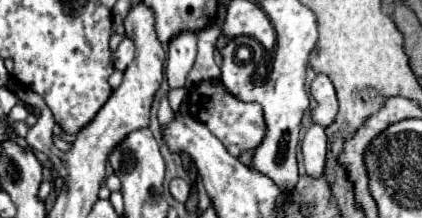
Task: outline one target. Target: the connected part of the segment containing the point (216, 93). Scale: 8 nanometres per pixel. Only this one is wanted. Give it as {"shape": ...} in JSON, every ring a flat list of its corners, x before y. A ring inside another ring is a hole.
{"shape":[[211,79,211,81,203,81,197,85,195,91,203,91,203,113,201,113,201,121,209,127,209,131,227,147,227,151,235,157,239,157,243,151,247,149,255,149,255,145,259,145,259,141,263,141,263,133,267,131,267,123,263,121,263,111,255,109,259,107,257,103,243,103,237,97,233,97,219,79]]}

